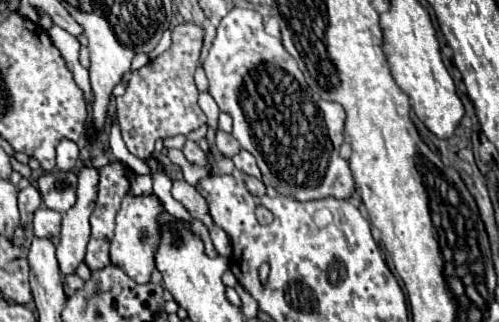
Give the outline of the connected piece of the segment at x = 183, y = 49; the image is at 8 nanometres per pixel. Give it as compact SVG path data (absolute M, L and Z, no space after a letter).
M193 23L175 25L171 47L165 53L151 59L145 67L131 71L125 95L117 97L117 117L127 149L139 159L147 159L153 155L153 145L157 139L187 135L193 129L205 125L207 117L197 105L199 93L193 81L201 45L203 45L201 27Z

